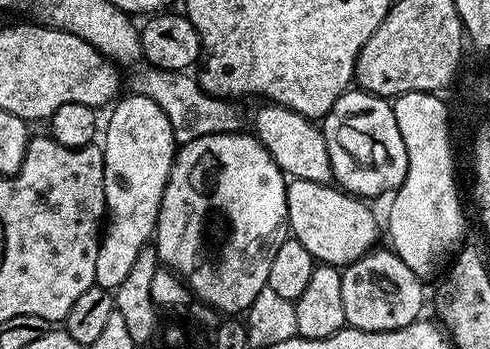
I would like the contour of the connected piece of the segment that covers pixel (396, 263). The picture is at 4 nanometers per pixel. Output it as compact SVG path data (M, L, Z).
M372 250L364 254L342 269L341 298L345 301L345 318L352 328L360 328L366 332L388 332L409 326L420 319L423 308L424 281L401 260L395 251Z

